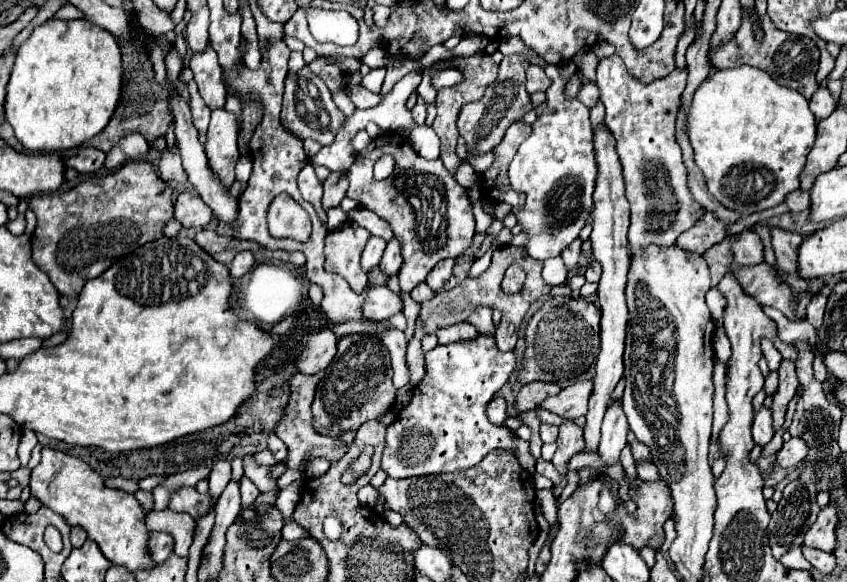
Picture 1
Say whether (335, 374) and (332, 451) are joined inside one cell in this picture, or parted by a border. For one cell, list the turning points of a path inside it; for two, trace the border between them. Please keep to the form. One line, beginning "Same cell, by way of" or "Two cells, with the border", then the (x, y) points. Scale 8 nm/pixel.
Two cells, with the border (321, 374), (316, 389), (316, 394), (312, 403), (312, 429), (315, 430), (315, 432), (317, 434), (320, 434), (321, 436), (338, 438)

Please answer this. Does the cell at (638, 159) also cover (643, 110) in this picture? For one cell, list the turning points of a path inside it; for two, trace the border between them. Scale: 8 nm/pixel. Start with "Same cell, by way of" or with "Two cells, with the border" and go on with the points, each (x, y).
Same cell, by way of (637, 151)

